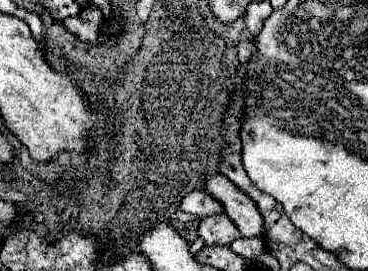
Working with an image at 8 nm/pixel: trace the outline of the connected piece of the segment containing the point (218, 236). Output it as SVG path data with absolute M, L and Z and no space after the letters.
M217 214L201 220L197 236L203 240L203 246L229 246L233 240L241 238L241 232L227 214Z

